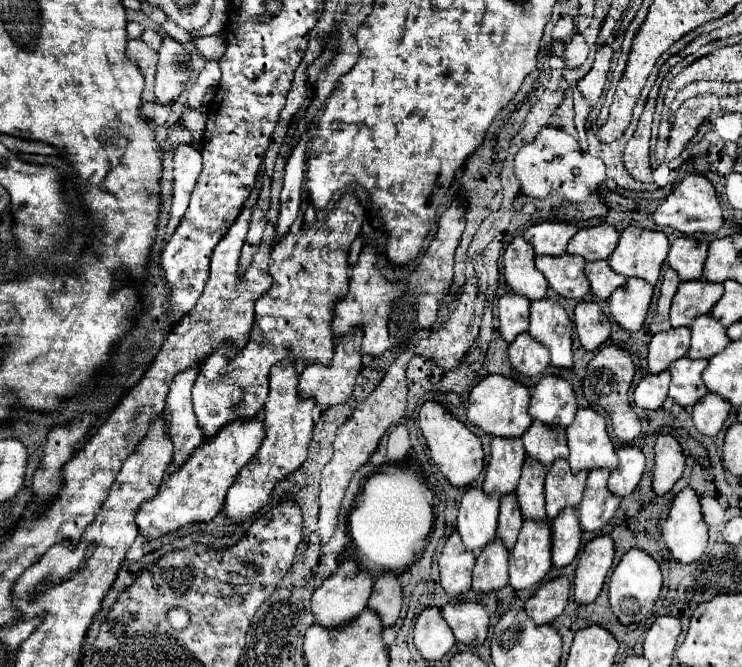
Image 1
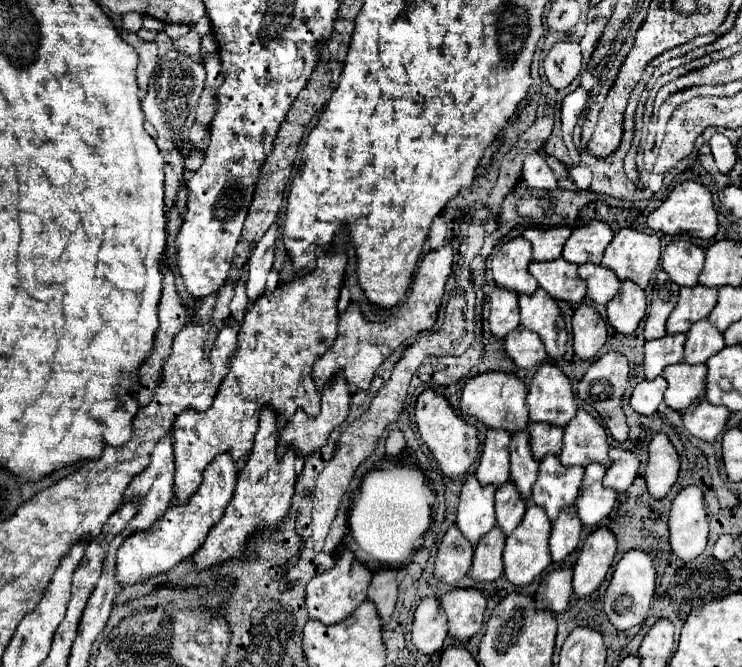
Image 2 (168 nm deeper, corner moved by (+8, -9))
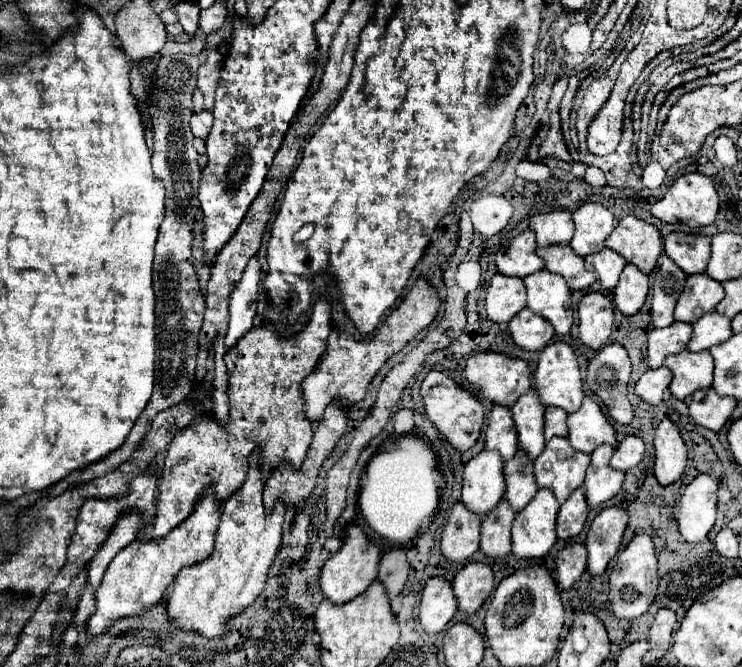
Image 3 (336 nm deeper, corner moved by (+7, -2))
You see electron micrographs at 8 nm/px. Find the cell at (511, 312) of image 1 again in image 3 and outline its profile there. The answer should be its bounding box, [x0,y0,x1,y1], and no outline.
[485,273,527,323]

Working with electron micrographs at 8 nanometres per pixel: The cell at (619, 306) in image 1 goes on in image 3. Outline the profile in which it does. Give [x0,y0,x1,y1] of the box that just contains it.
[613,263,649,315]

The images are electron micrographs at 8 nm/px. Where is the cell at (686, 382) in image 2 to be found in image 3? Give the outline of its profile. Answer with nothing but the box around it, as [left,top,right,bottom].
[665,349,713,401]

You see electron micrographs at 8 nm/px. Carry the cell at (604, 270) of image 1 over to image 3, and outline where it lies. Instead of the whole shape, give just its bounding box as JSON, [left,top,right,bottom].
[585,247,627,291]

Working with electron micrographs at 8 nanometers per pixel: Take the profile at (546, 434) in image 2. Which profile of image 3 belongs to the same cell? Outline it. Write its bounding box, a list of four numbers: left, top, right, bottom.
[545,407,567,441]

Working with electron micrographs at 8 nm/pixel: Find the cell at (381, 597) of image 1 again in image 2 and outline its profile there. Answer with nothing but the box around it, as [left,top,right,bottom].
[368,570,398,624]

